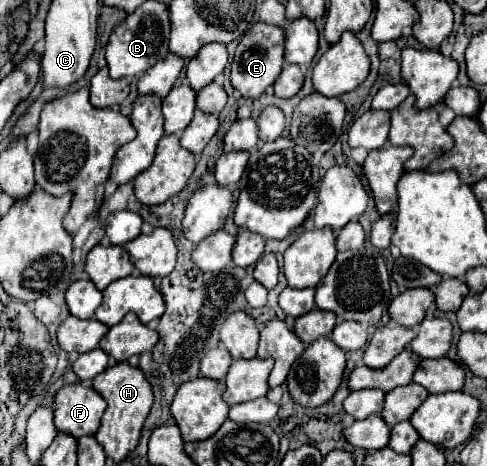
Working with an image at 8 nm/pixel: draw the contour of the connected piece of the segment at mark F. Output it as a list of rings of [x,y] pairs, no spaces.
[[[67,384],[55,396],[55,426],[59,432],[73,434],[73,438],[97,434],[105,406],[105,400],[93,388]]]

